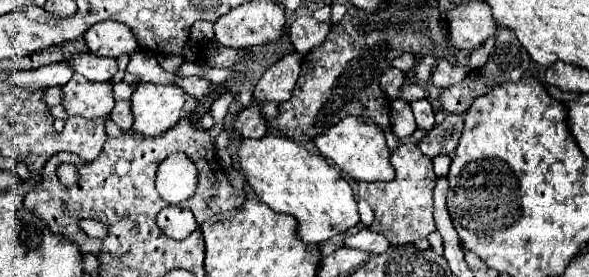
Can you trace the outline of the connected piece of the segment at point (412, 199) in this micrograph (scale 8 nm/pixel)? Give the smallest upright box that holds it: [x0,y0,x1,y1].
[358,143,436,245]

